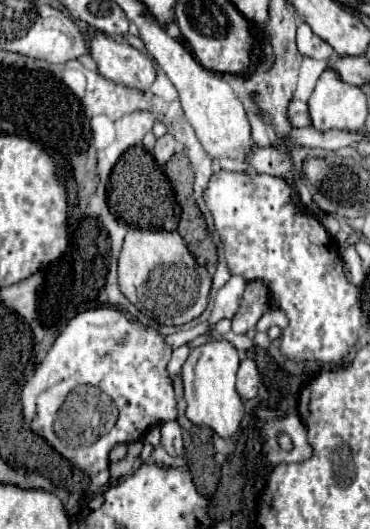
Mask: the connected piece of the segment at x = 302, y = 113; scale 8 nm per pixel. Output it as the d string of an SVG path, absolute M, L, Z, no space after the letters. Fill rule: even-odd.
M292 99L290 109L288 109L288 117L292 121L294 127L312 127L312 119L308 117L308 105L300 99Z

